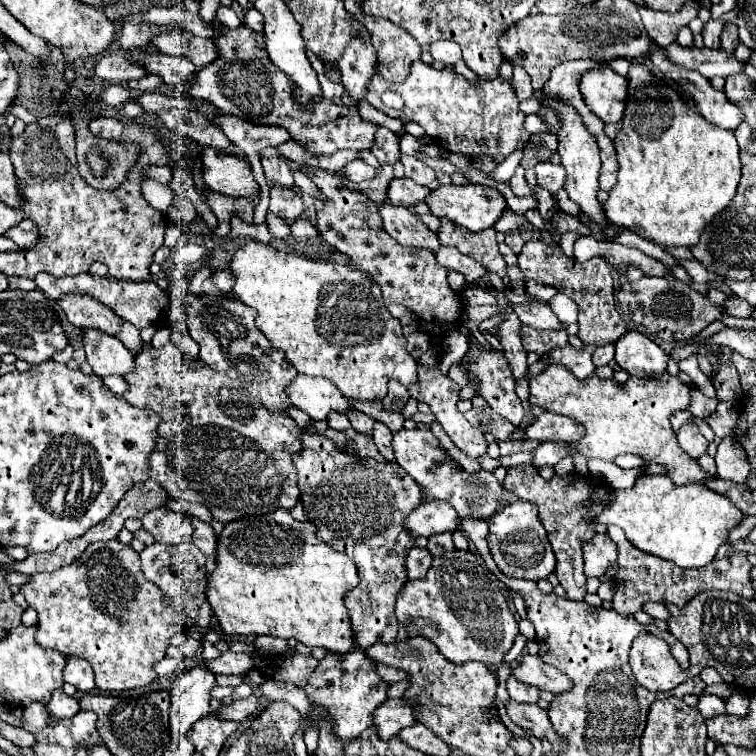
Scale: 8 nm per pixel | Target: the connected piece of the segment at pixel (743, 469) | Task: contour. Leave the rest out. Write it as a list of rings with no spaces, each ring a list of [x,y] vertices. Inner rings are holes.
[[[725,437],[715,453],[717,461],[717,475],[725,479],[737,479],[737,481],[747,481],[751,467],[747,463],[745,451],[739,443],[733,441],[733,437]]]

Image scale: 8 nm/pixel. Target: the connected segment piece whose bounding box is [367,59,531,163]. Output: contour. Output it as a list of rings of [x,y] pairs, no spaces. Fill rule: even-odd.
[[[417,59],[411,63],[407,85],[395,85],[395,91],[405,101],[403,109],[389,109],[383,105],[381,95],[389,89],[393,89],[391,83],[379,77],[379,73],[373,75],[367,101],[389,117],[399,117],[403,123],[419,123],[439,145],[449,145],[449,151],[469,157],[491,155],[497,163],[501,163],[509,153],[521,149],[531,137],[531,133],[523,127],[525,115],[519,111],[519,101],[515,99],[509,81],[501,81],[499,77],[493,81],[481,81],[479,87],[473,87],[467,79],[453,75],[449,69],[437,71],[433,65],[425,65]]]

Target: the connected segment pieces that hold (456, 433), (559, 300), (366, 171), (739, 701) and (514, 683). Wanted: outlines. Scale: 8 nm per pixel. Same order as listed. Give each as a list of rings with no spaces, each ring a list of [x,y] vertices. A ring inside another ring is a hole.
[[[419,365],[419,381],[415,385],[411,385],[411,397],[419,399],[421,403],[427,403],[433,411],[433,415],[437,417],[437,421],[443,425],[445,433],[449,435],[449,439],[467,455],[467,457],[481,457],[485,451],[487,451],[487,441],[485,441],[485,435],[483,431],[479,431],[477,427],[473,427],[465,417],[463,413],[455,407],[455,403],[459,401],[459,387],[447,377],[447,375],[441,375],[441,371],[435,367],[435,369],[425,369],[423,365]]]
[[[557,293],[551,301],[549,301],[549,307],[551,311],[557,315],[557,319],[563,323],[563,327],[569,327],[573,323],[577,323],[577,307],[575,303],[563,295],[563,293]]]
[[[355,159],[355,161],[347,163],[343,173],[351,183],[361,183],[361,181],[367,181],[367,179],[375,177],[375,169],[371,165],[367,165],[365,161],[361,161],[361,159]]]
[[[733,693],[733,695],[725,701],[725,707],[727,707],[727,713],[743,717],[743,715],[747,713],[747,707],[749,707],[749,697],[747,697],[745,693]]]
[[[509,675],[507,679],[507,691],[509,691],[509,697],[519,703],[537,703],[539,699],[539,689],[517,681],[513,675]]]

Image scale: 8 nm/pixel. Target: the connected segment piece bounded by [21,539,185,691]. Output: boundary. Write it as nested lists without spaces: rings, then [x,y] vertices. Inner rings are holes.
[[[119,539],[97,541],[89,545],[75,563],[53,573],[31,575],[31,581],[21,585],[21,593],[39,615],[35,641],[41,647],[49,647],[63,655],[75,655],[89,661],[95,671],[95,687],[101,691],[119,691],[149,685],[155,679],[153,663],[165,657],[171,638],[183,629],[185,623],[183,613],[163,607],[159,589],[143,579],[139,553],[133,551],[131,545],[123,545]]]

